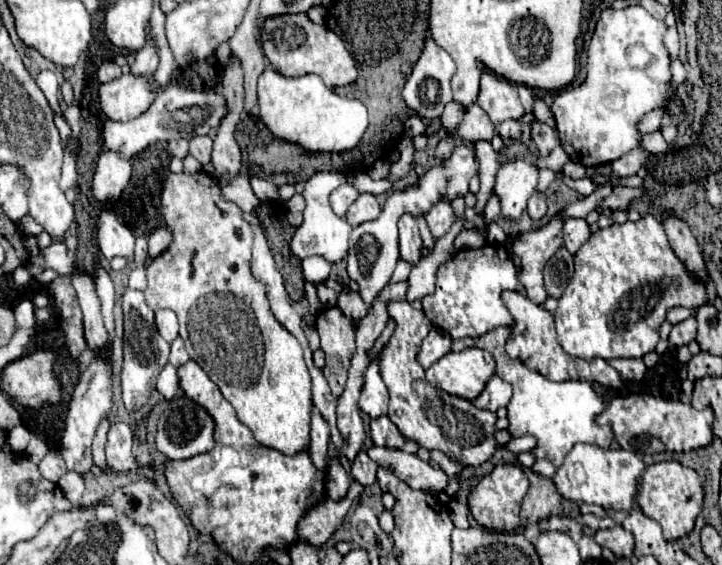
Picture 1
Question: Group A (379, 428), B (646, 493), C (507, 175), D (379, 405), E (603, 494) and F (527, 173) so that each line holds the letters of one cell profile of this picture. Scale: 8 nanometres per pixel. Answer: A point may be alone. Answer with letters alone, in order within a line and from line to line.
A
B
C F
D
E

